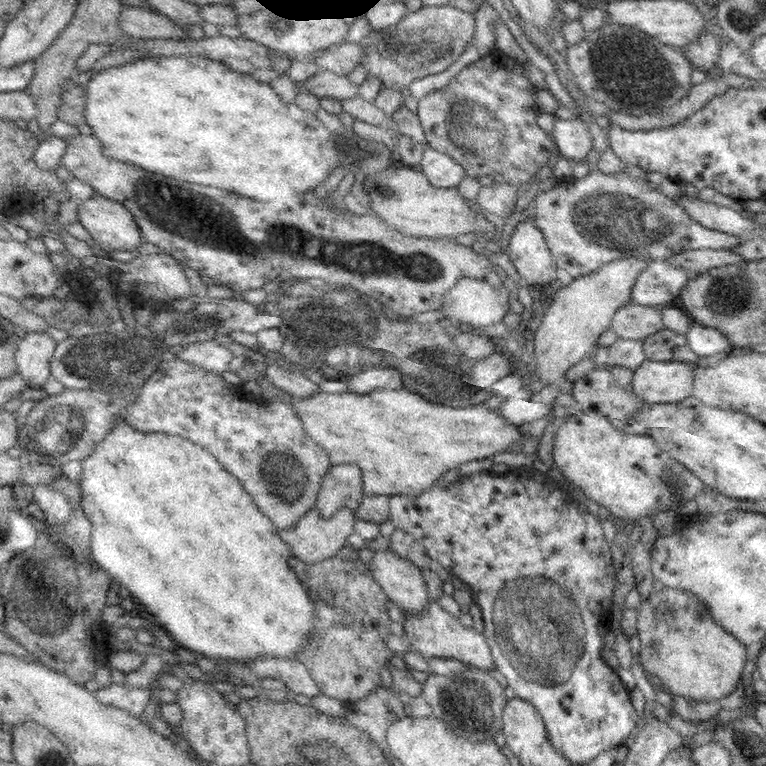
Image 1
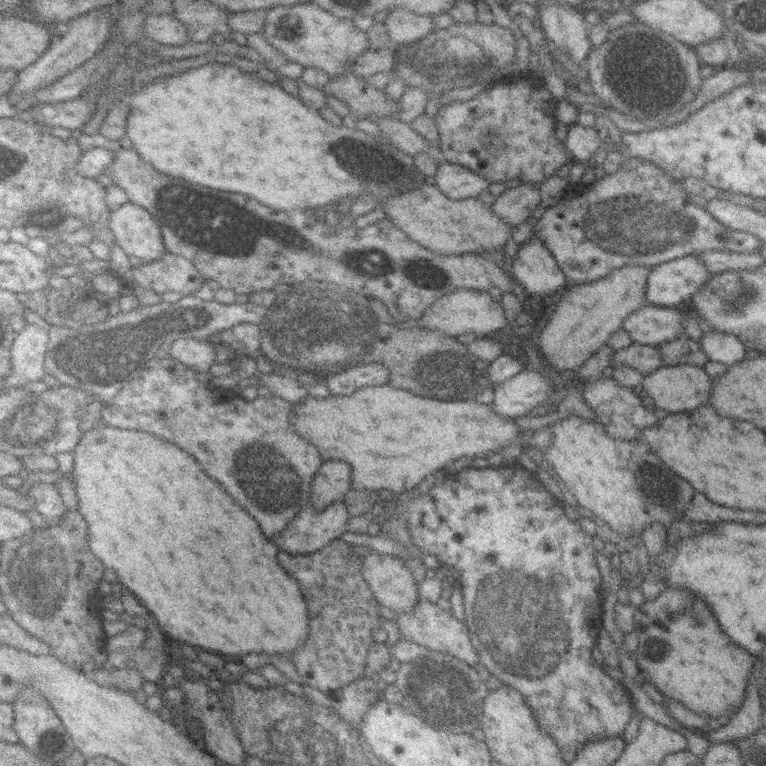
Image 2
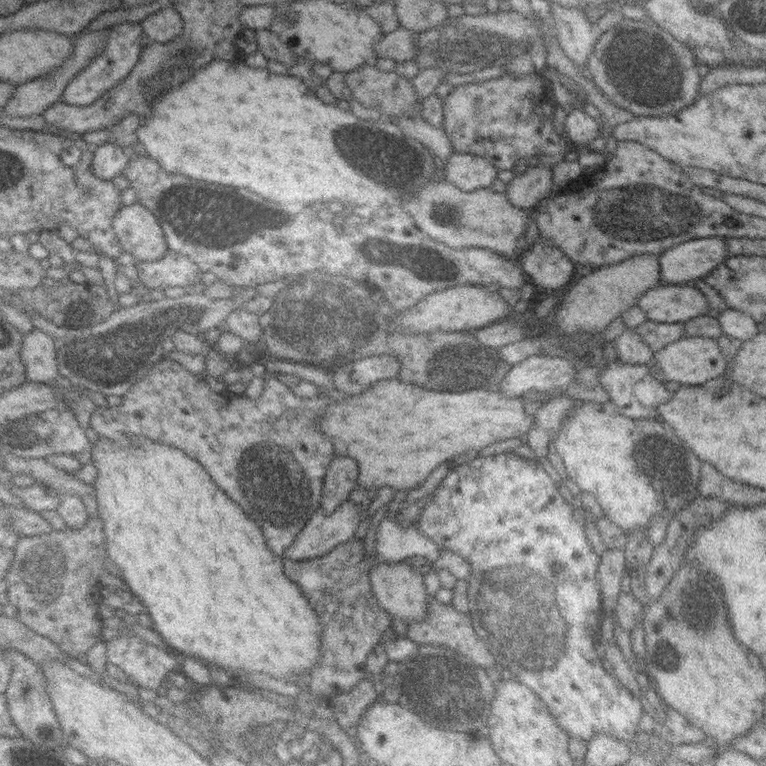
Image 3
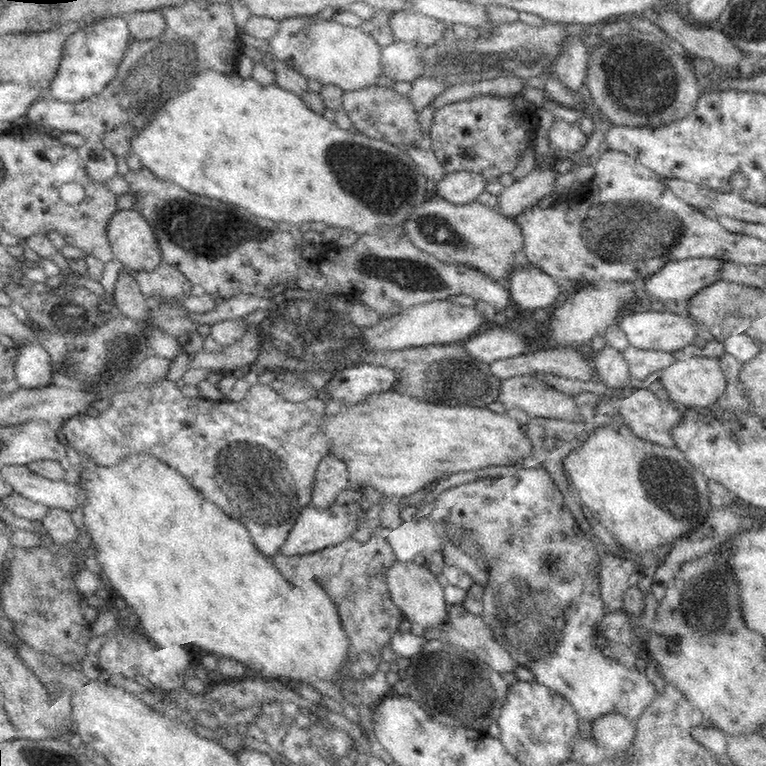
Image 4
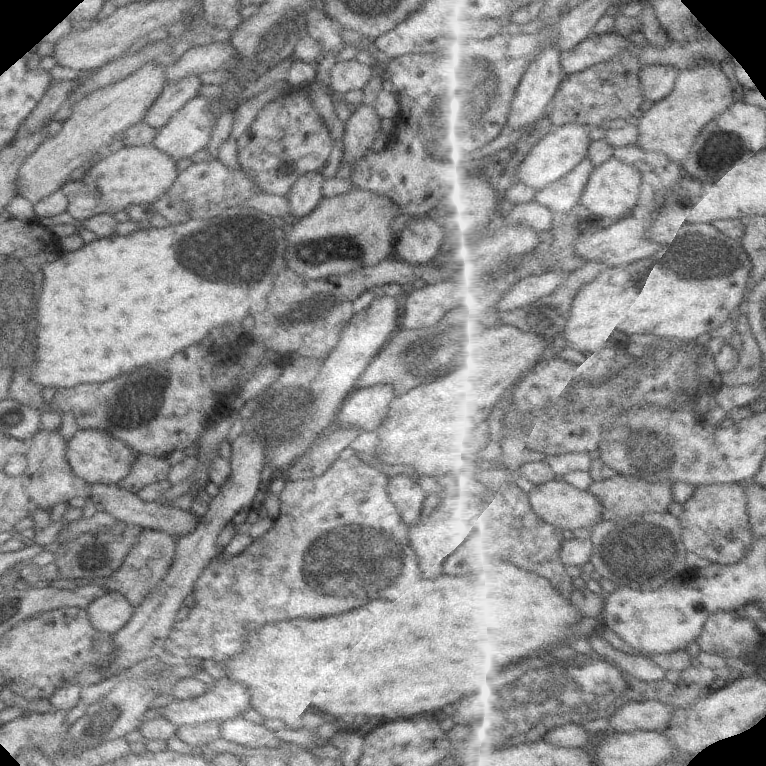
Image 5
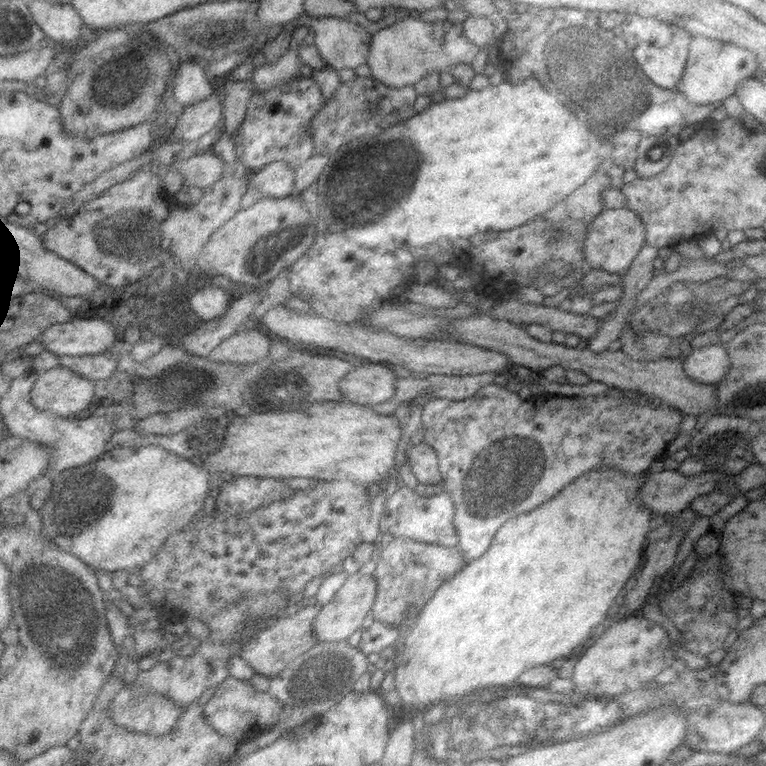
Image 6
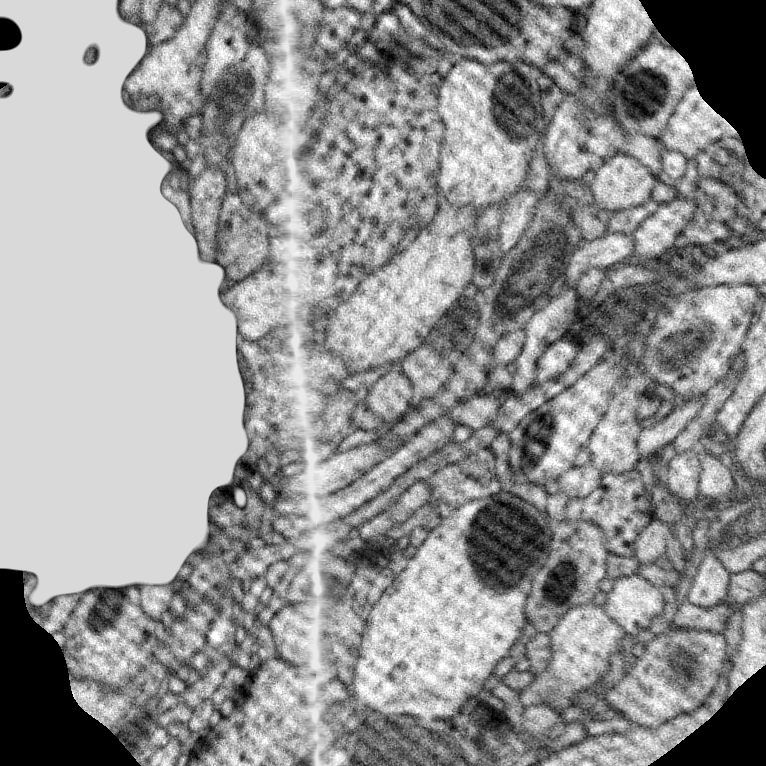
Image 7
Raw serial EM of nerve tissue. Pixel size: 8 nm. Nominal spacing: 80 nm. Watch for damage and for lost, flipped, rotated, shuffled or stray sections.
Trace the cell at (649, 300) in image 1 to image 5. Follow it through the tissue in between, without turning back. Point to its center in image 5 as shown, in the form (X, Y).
(543, 77)

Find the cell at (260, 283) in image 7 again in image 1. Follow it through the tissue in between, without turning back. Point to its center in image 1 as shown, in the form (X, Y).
(311, 539)

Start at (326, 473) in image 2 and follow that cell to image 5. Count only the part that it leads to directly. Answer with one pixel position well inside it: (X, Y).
(408, 498)

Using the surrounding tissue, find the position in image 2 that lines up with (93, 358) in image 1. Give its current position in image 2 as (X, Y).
(82, 352)

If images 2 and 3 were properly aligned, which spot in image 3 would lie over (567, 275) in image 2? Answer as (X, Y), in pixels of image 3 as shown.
(575, 262)

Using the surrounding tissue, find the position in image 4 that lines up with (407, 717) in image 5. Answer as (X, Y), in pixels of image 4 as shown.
(158, 642)

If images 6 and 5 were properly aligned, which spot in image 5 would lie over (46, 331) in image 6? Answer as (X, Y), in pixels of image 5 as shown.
(583, 120)

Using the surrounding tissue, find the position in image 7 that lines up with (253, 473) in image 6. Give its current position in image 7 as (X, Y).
(424, 241)

